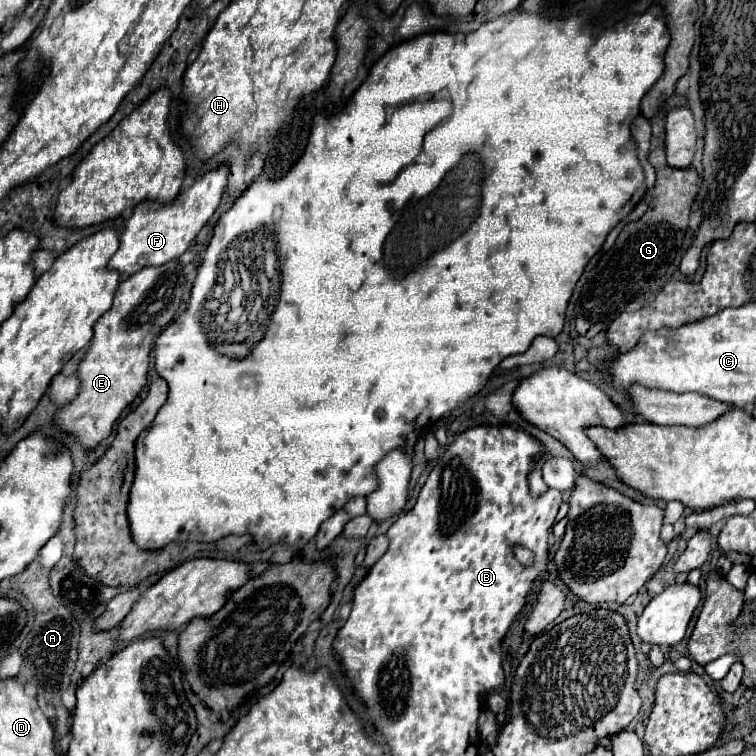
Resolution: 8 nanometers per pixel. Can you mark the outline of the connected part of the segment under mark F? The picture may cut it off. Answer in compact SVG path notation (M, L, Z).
M227 166L207 172L189 190L179 194L171 204L161 206L155 202L145 202L135 206L131 218L125 222L121 230L119 250L113 254L109 262L109 270L115 270L123 278L127 278L143 270L145 266L157 266L179 258L191 246L199 230L207 224L207 220L217 210L227 186L227 174L229 174Z

